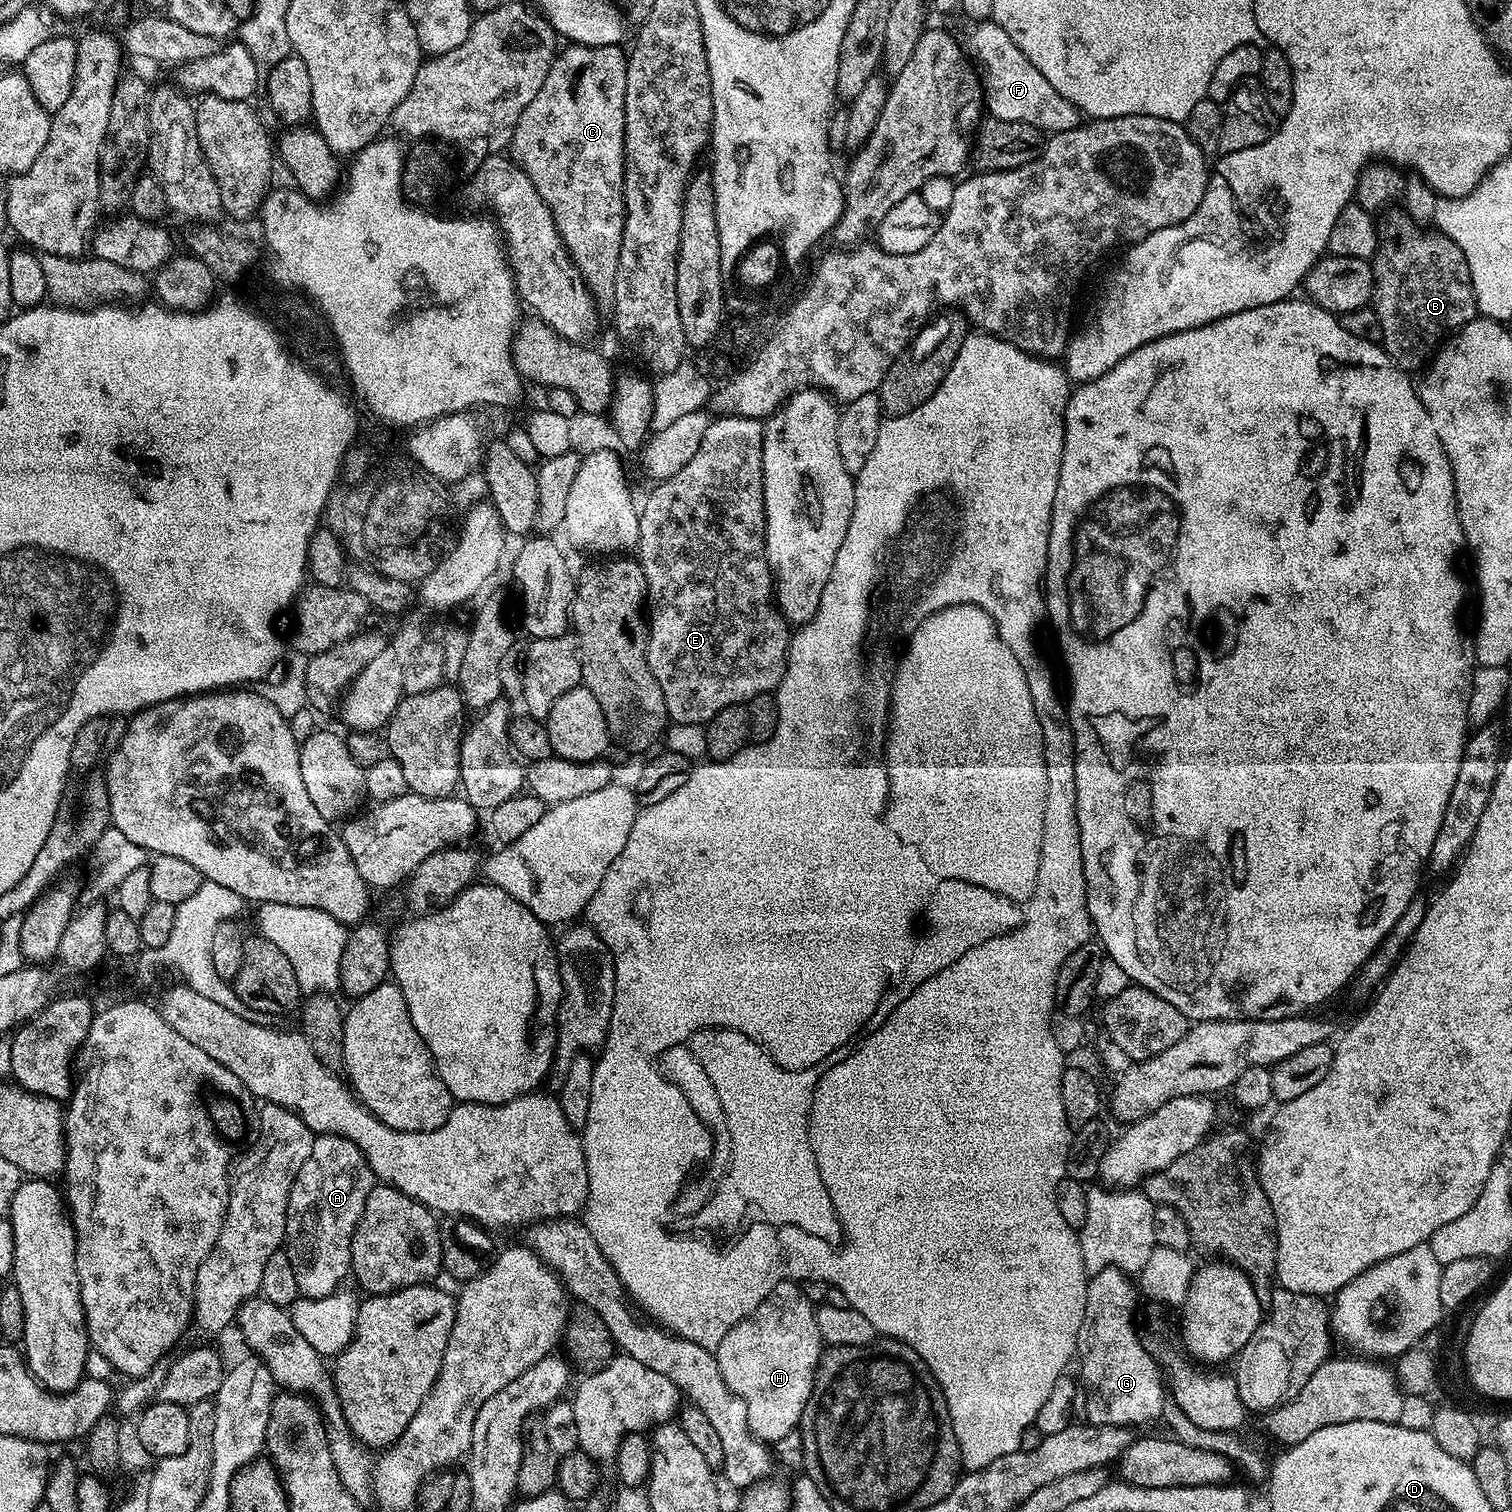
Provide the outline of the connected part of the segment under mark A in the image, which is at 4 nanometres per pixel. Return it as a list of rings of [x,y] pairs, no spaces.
[[[317,1135],[310,1158],[290,1186],[283,1247],[294,1266],[300,1296],[329,1296],[349,1279],[352,1271],[352,1239],[362,1218],[366,1198],[374,1187],[374,1177],[362,1150],[344,1136]]]

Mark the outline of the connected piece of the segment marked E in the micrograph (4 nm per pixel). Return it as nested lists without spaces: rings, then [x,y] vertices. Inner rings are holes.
[[[720,416],[713,419],[709,423],[706,434],[702,434],[702,443],[698,445],[698,454],[694,454],[694,458],[690,458],[690,462],[686,462],[686,466],[682,466],[682,470],[678,470],[678,474],[674,474],[674,478],[666,478],[659,481],[655,485],[656,488],[644,500],[644,506],[639,509],[640,515],[640,540],[638,545],[638,559],[642,570],[644,571],[644,582],[646,585],[646,623],[648,626],[648,665],[650,666],[650,674],[654,674],[654,678],[658,678],[658,686],[662,688],[662,698],[666,700],[666,710],[668,711],[669,721],[677,720],[680,724],[697,724],[703,726],[707,724],[710,718],[714,718],[714,714],[718,714],[718,710],[722,710],[726,706],[734,706],[735,704],[747,705],[756,695],[762,695],[766,692],[775,693],[779,688],[782,678],[784,677],[784,667],[788,665],[788,646],[790,643],[790,625],[783,616],[780,615],[779,608],[774,603],[774,581],[772,571],[768,565],[768,557],[764,554],[764,479],[762,478],[762,442],[764,441],[764,424],[754,418],[746,418],[745,416]]]

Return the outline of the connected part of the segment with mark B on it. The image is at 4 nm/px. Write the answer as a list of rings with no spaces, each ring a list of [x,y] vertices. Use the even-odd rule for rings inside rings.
[[[1404,210],[1392,211],[1385,211],[1384,221],[1379,221],[1380,246],[1370,261],[1376,279],[1374,307],[1378,314],[1378,322],[1382,322],[1384,351],[1393,364],[1412,374],[1415,373],[1415,368],[1423,369],[1429,363],[1430,357],[1445,337],[1477,319],[1476,295],[1472,289],[1470,266],[1466,266],[1466,258],[1462,250],[1458,250],[1455,242],[1449,236],[1443,236],[1439,230],[1423,232],[1425,229]]]

